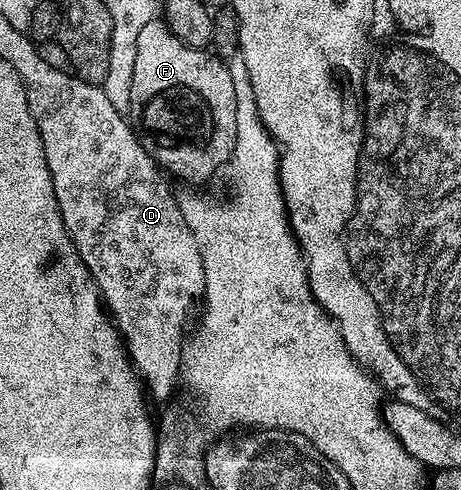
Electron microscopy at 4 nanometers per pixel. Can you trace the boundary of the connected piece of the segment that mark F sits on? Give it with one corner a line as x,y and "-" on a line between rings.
162,19
149,21
137,39
129,116
137,129
139,144
168,177
176,176
187,186
199,186
195,184
213,179
215,171
230,161
237,138
237,95
228,65
210,51
181,42

